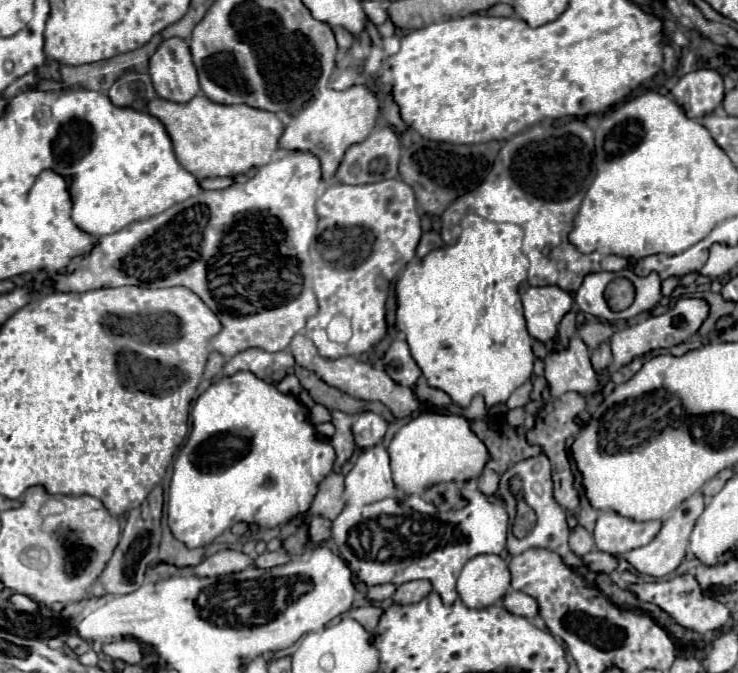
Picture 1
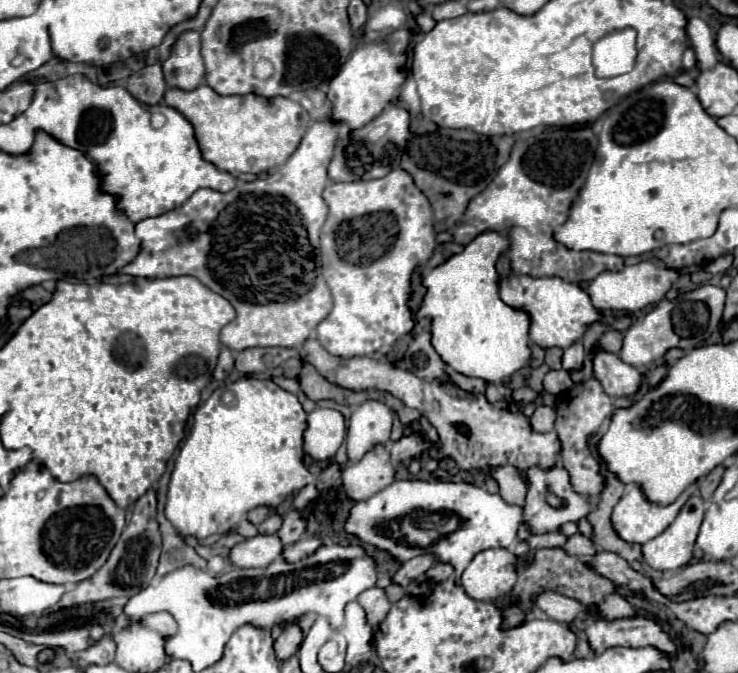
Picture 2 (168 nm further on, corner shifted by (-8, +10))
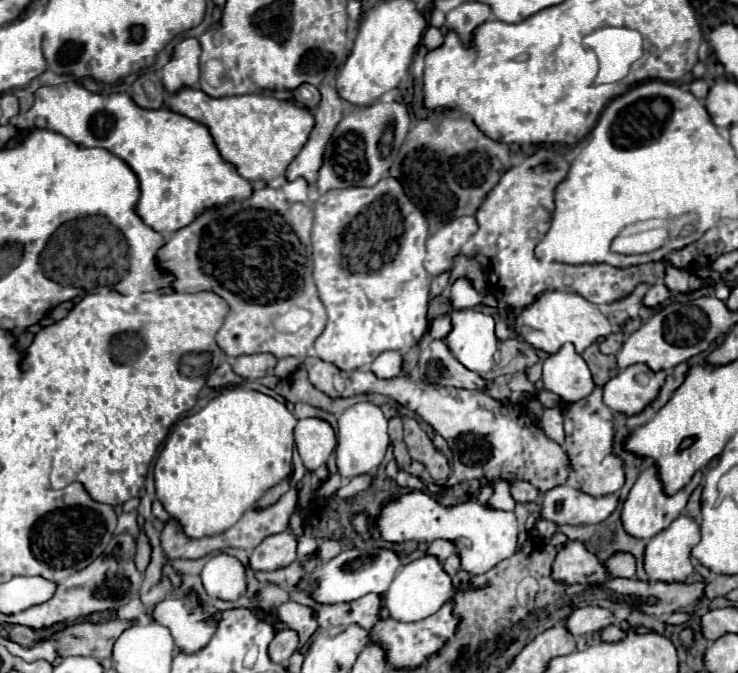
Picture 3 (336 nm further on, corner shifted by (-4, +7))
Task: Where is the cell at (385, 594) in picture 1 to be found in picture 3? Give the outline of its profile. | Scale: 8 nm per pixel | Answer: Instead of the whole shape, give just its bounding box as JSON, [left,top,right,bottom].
[425,541,453,563]

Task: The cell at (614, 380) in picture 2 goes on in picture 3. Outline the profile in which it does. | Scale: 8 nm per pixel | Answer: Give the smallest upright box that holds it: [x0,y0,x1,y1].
[603,365,667,415]

